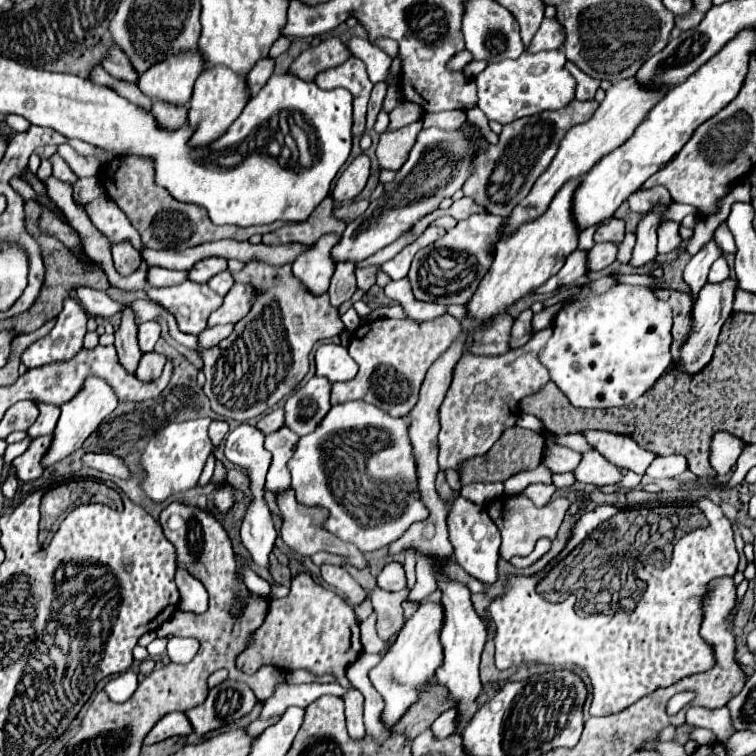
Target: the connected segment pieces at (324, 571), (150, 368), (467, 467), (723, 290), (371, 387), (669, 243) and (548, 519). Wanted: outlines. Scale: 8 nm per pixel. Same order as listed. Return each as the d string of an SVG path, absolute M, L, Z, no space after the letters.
M320 565L320 575L326 583L334 585L336 589L340 589L342 593L348 595L350 603L360 603L364 599L364 589L352 579L352 575L344 569L344 567L336 567L336 565Z
M150 351L150 353L144 353L142 355L142 359L140 359L140 363L138 363L138 379L148 379L148 381L152 381L152 379L158 379L160 377L160 373L162 373L162 367L164 367L164 363L166 363L166 359L160 355L160 353L156 353L156 351Z
M510 427L502 433L500 441L486 455L466 459L466 463L462 463L462 471L458 471L460 481L462 481L462 485L470 485L470 483L478 483L478 481L506 481L510 475L514 475L522 469L536 469L542 463L544 445L546 445L546 439L542 433L528 431L522 427Z
M726 279L726 283L710 283L708 281L706 287L702 287L702 291L698 293L698 299L694 303L694 321L692 321L690 337L682 347L682 359L680 359L680 367L686 373L694 375L710 363L714 347L716 347L716 339L720 335L720 327L732 315L734 291L736 291L736 279Z
M450 313L432 321L416 319L376 319L360 325L350 339L350 357L358 363L360 371L354 379L332 385L332 403L346 403L362 399L392 417L404 417L418 401L418 391L428 367L458 339L462 325Z
M665 221L658 227L657 252L659 254L666 254L674 250L681 243L680 225L674 221Z
M502 495L498 499L494 499L490 505L488 505L488 515L492 517L492 521L498 525L500 533L502 533L502 545L500 545L500 555L510 561L516 553L518 555L528 555L532 549L534 549L534 543L540 539L540 537L548 537L548 539L554 539L562 519L564 519L564 513L566 509L570 507L570 501L564 499L564 497L558 497L554 501L550 501L548 505L544 507L534 507L530 499L526 497L520 497L520 495Z

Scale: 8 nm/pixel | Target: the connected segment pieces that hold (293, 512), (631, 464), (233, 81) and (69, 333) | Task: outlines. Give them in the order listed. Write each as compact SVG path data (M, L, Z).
M286 489L282 491L282 495L276 495L276 503L280 507L280 515L282 515L282 529L280 535L284 539L284 543L298 555L302 557L312 557L318 551L330 551L330 553L338 553L348 557L346 563L356 565L356 567L366 567L368 561L362 557L362 553L358 551L358 547L354 547L352 543L346 543L342 539L338 539L336 535L330 535L330 531L326 531L322 527L322 523L326 521L326 511L322 511L322 507L302 507L302 503L298 503L294 499L294 489Z
M584 431L586 439L600 451L608 461L620 469L632 469L644 475L650 463L656 459L652 451L646 451L634 443L628 435L614 435L610 431Z
M228 67L204 69L200 73L200 77L196 79L196 85L194 85L188 121L186 121L186 125L190 125L194 129L194 133L190 137L190 147L206 147L206 145L214 143L214 139L220 139L228 131L230 123L242 113L242 109L248 101L244 83L246 83L244 77L234 75L234 71L230 71Z
M68 297L64 309L57 317L56 325L44 337L32 343L22 355L26 367L40 367L50 361L72 359L82 349L82 337L86 333L88 315L76 299Z

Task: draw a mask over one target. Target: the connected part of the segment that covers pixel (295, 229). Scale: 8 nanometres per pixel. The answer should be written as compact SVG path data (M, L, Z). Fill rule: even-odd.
M322 203L308 217L308 221L302 221L298 225L286 225L286 227L274 231L274 233L266 233L262 241L268 243L268 245L282 245L282 243L292 243L292 241L300 241L300 243L312 245L322 235L342 233L344 227L346 227L344 221L338 221L338 219L332 217L332 205Z

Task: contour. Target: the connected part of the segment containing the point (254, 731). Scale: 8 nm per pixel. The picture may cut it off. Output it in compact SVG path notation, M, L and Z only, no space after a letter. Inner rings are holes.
M273 717L272 719L269 719L269 720L262 720L260 718L257 718L254 722L252 722L247 727L247 732L250 735L258 735L270 725L273 725L274 723L276 723L279 719L280 717Z

